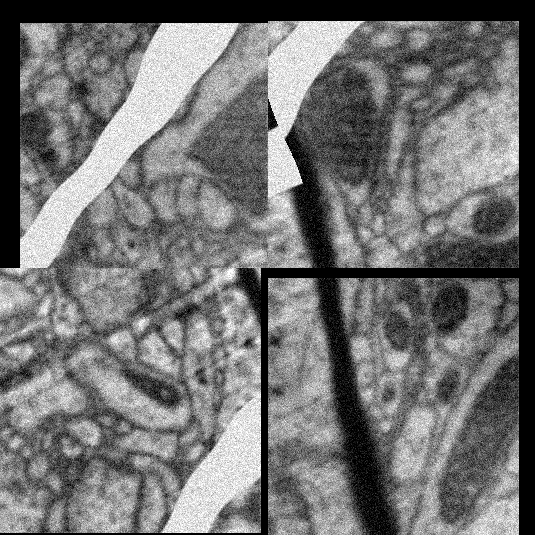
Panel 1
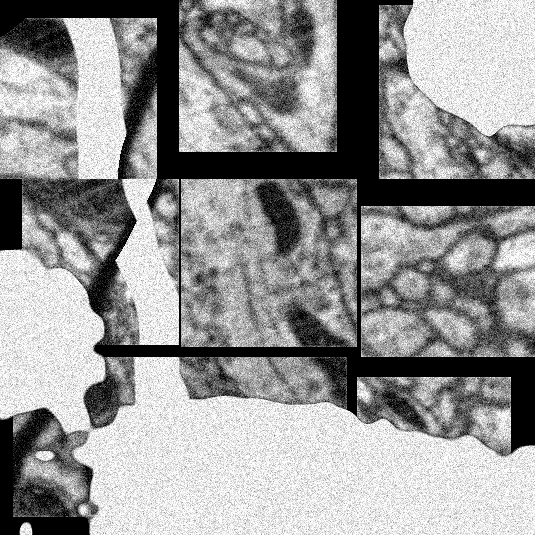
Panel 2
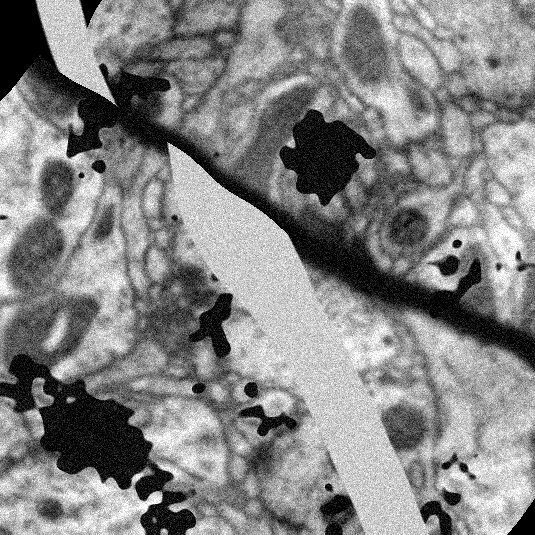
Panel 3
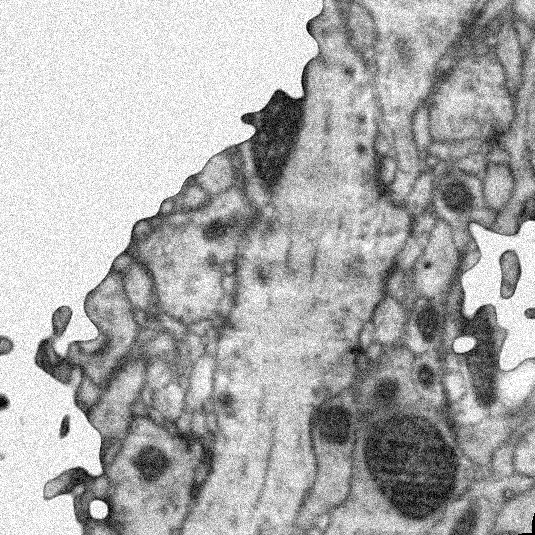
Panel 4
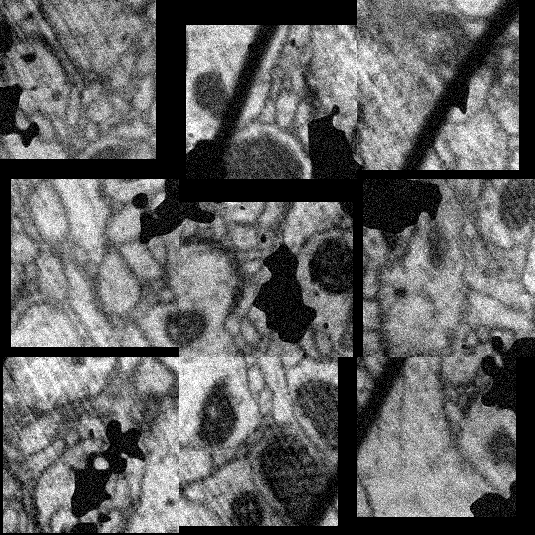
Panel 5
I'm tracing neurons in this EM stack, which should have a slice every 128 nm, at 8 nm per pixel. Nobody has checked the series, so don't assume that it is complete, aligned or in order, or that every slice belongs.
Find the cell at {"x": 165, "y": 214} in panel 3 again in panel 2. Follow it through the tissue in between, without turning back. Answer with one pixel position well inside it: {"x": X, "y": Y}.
{"x": 396, "y": 335}

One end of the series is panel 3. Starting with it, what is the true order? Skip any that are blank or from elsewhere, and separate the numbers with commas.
3, 5, 4, 2, 1

